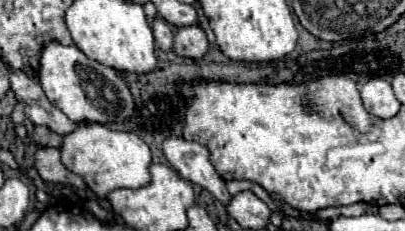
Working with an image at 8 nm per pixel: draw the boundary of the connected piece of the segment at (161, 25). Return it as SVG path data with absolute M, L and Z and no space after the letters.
M157 17L153 21L153 35L155 35L155 43L157 43L157 47L161 51L171 49L171 45L173 45L173 29L163 17Z

